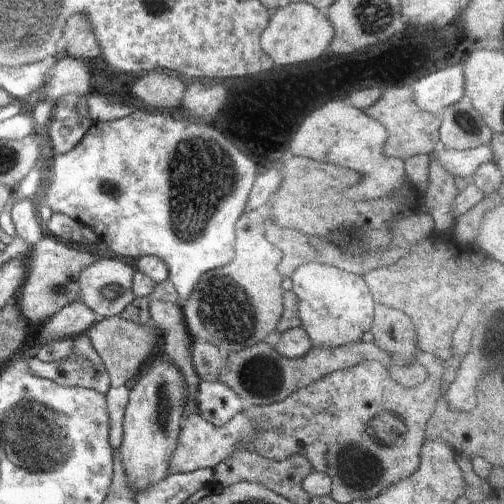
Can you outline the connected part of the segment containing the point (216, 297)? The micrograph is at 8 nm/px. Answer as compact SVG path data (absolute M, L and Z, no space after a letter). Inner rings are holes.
M258 212L242 214L236 222L236 258L224 268L202 274L188 302L182 305L191 338L202 339L229 354L272 337L284 310L282 278L278 274L280 260L282 252L264 236L262 216Z

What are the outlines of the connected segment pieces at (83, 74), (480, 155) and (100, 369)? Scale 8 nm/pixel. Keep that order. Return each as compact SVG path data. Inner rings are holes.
M62 54L38 98L52 102L67 94L84 97L88 90L90 90L90 72L85 62Z
M484 145L467 151L439 148L438 152L430 154L430 159L436 159L460 182L472 178L481 164L490 163L492 150Z
M85 334L72 340L72 352L67 359L45 363L34 356L27 362L28 372L61 387L84 387L105 395L112 386L101 356Z

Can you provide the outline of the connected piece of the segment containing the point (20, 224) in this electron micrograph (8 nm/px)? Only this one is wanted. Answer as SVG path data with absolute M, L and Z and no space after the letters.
M18 199L11 206L11 217L12 222L16 228L16 235L14 237L20 237L23 241L29 244L29 248L32 248L46 233L46 228L43 226L43 221L40 219L38 214L38 207L36 207L31 199Z

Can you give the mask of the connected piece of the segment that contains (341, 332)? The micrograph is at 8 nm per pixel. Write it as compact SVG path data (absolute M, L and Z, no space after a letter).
M306 264L292 274L292 291L299 300L298 312L301 326L310 337L313 348L332 348L360 341L360 336L372 328L374 322L374 299L368 285L360 275L323 264Z

